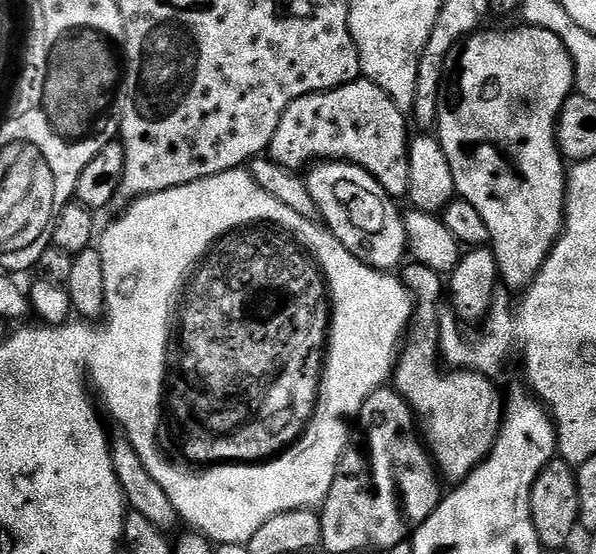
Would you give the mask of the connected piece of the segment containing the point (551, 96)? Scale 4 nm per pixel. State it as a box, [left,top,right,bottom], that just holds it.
[436,28,575,290]

